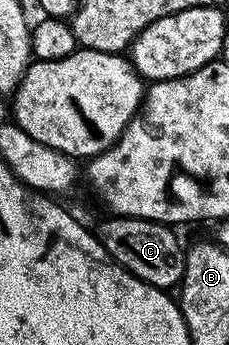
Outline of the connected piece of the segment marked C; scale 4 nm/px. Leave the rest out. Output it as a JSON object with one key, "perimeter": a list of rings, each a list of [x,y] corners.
{"perimeter":[[[112,214],[107,218],[109,220],[101,222],[100,229],[95,229],[94,235],[120,267],[127,270],[130,275],[145,280],[150,286],[161,290],[172,290],[179,285],[184,277],[186,248],[183,243],[180,245],[179,238],[172,233],[175,231],[169,225],[133,216]]]}

